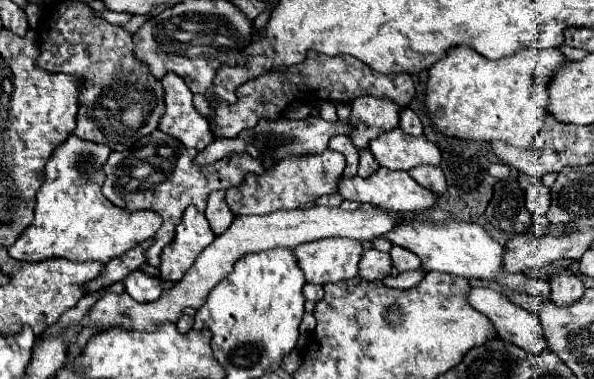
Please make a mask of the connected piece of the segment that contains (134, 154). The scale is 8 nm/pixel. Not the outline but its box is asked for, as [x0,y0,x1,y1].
[101,129,265,267]

